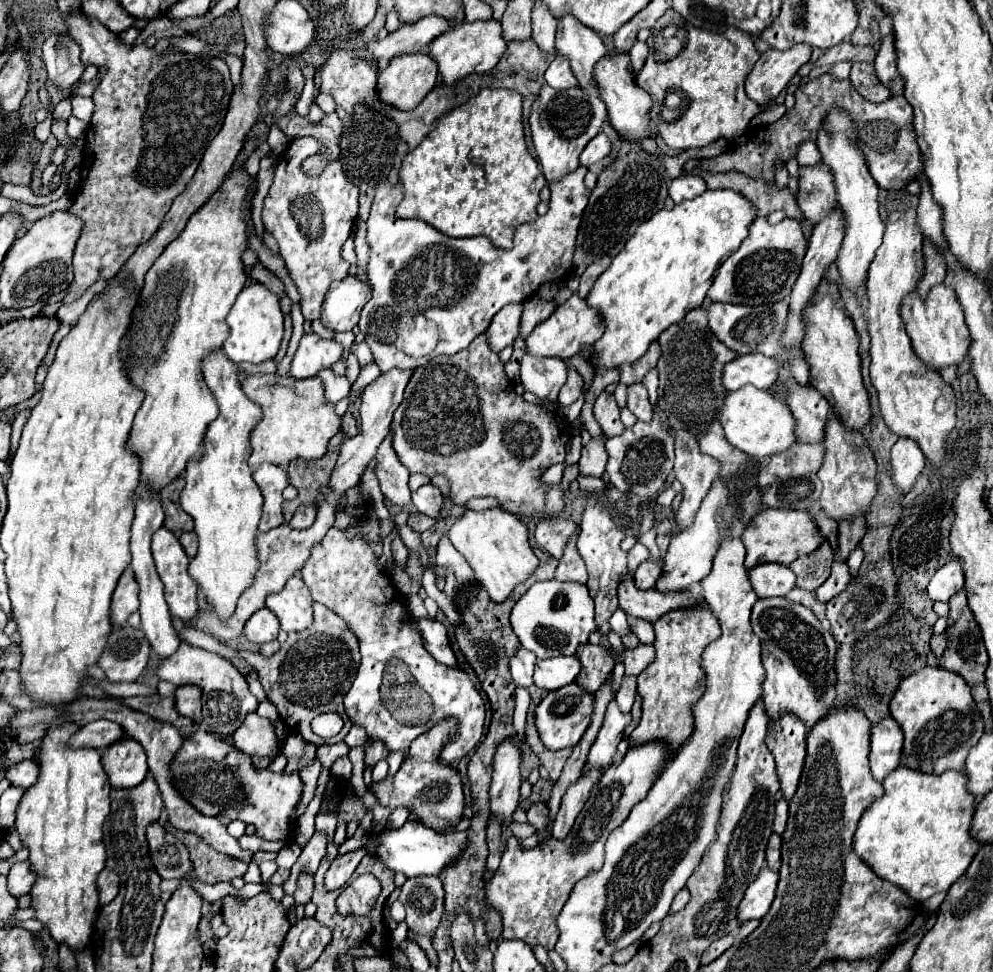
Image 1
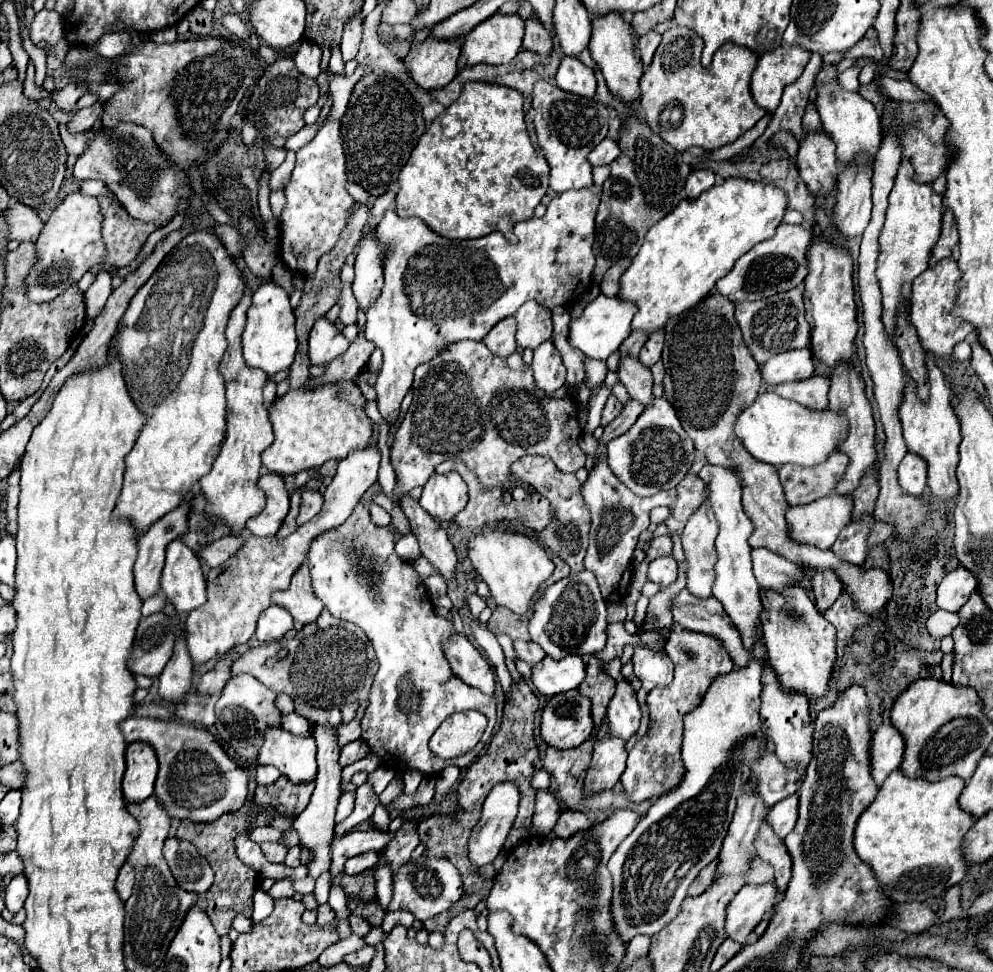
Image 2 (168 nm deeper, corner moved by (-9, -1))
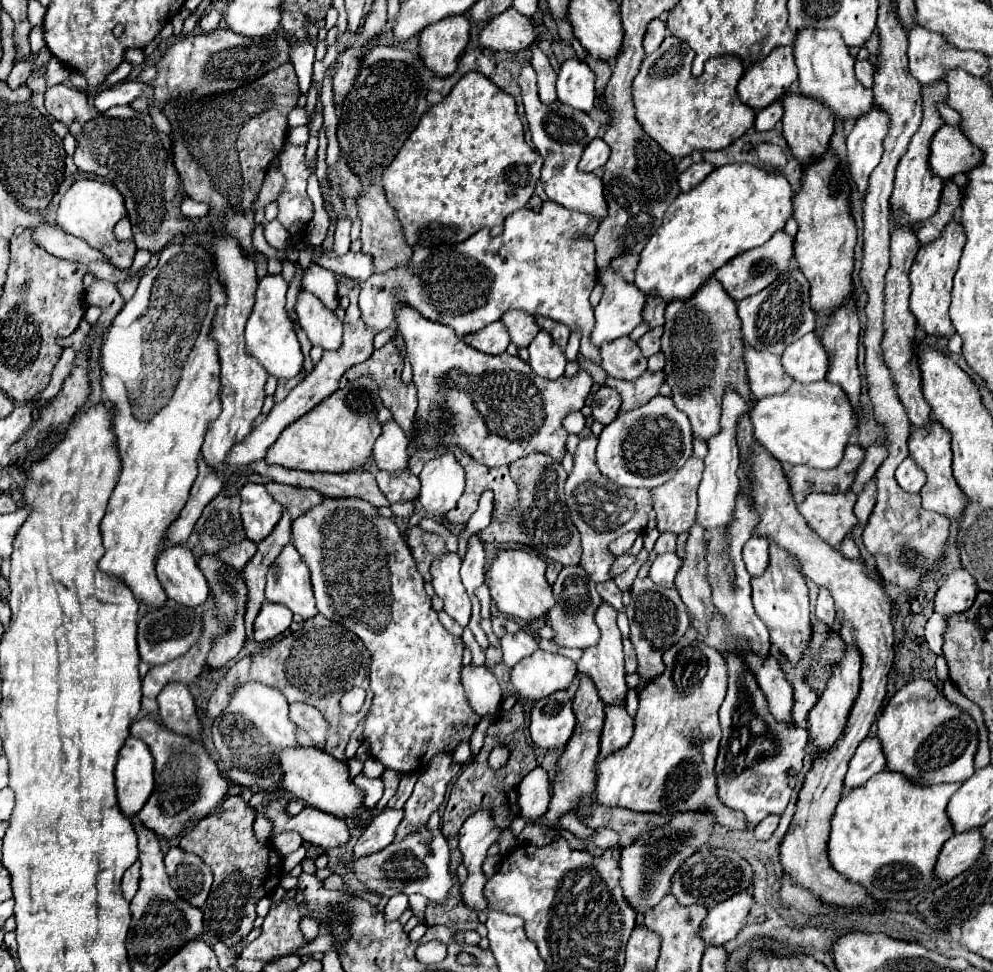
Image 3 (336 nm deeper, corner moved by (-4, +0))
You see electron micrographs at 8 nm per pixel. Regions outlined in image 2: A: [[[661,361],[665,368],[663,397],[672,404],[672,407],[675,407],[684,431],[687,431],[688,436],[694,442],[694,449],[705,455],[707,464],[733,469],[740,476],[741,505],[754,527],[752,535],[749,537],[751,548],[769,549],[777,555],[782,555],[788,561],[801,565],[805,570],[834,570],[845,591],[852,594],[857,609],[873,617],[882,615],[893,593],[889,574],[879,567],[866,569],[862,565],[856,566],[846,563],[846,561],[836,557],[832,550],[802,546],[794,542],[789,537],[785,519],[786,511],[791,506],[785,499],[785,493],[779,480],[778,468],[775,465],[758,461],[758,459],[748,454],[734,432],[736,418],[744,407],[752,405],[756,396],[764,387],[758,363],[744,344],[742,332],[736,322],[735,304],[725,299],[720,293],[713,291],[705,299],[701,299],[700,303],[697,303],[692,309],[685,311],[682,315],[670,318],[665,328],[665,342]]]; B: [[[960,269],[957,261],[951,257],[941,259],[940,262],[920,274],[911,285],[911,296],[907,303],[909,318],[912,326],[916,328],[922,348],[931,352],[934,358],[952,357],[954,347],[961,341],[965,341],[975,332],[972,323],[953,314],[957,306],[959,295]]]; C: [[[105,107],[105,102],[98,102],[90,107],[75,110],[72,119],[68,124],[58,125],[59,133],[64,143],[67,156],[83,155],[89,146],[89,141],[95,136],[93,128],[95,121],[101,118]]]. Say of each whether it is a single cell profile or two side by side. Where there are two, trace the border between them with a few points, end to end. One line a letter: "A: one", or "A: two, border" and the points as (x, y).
A: one
B: one
C: two, border (67, 124), (66, 128), (72, 133), (93, 129)

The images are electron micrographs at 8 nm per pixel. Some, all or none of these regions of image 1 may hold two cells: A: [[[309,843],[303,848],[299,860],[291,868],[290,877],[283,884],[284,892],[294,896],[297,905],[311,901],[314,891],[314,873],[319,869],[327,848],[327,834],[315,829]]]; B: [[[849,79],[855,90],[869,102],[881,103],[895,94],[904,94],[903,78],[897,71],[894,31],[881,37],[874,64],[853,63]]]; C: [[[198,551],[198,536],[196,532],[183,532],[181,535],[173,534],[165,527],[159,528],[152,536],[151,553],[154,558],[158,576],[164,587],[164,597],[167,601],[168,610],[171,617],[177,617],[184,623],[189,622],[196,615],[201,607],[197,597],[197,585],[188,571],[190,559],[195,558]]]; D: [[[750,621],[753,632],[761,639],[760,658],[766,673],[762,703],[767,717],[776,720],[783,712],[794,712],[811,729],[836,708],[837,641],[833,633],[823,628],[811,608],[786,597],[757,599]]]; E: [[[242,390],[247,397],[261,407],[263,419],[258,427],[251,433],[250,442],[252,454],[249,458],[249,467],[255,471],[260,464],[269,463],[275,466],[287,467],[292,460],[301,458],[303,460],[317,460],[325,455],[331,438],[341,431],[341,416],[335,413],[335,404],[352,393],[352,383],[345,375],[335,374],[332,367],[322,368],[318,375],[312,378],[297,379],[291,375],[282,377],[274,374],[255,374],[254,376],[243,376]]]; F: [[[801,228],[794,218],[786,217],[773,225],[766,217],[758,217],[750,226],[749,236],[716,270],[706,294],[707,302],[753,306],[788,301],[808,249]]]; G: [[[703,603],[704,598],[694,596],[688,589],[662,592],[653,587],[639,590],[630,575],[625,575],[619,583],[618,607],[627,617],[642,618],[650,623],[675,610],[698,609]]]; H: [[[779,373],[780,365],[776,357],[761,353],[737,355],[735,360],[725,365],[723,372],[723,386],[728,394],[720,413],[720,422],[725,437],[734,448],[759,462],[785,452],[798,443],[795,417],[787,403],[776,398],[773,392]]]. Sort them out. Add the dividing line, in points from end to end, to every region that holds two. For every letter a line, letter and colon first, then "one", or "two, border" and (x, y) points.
A: two, border (313, 875), (302, 870), (296, 879), (293, 894)
B: two, border (874, 64), (874, 72), (878, 79), (892, 94)
C: two, border (178, 535), (179, 544), (189, 559)
D: one
E: two, border (318, 375), (324, 385), (324, 395), (333, 405)
F: one
G: one
H: two, border (772, 390), (756, 387), (752, 384), (745, 384), (728, 393)

